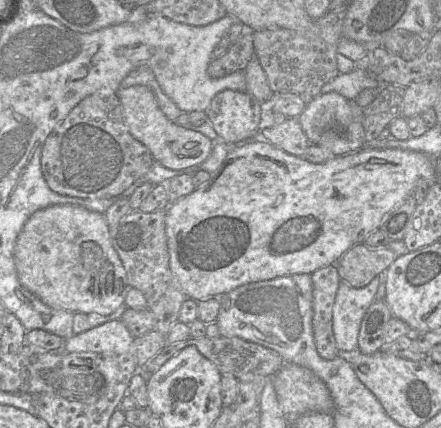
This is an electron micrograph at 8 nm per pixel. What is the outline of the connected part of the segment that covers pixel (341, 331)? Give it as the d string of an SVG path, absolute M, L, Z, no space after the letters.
M377 276L365 287L355 288L340 282L334 306L332 327L339 351L355 353L358 350L358 335L362 319L376 299L380 283Z

